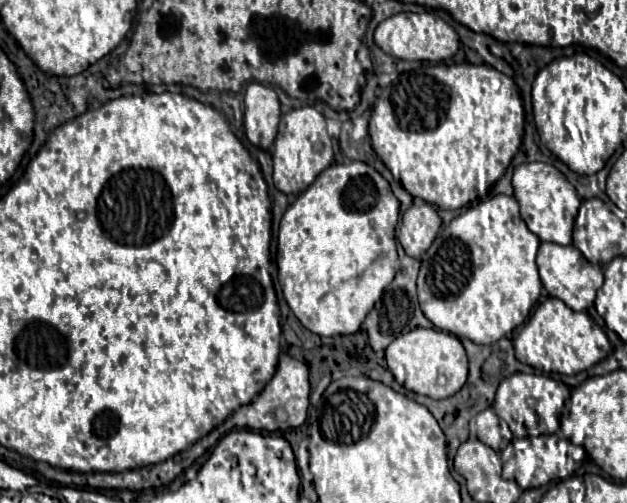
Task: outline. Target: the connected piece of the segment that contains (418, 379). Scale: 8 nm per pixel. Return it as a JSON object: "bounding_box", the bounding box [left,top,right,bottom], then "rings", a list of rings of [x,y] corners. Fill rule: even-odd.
{"bounding_box":[385,328,467,400],"rings":[[[415,328],[395,338],[385,350],[385,362],[401,386],[435,400],[443,400],[459,392],[467,380],[467,354],[463,344],[457,336],[441,330]]]}

